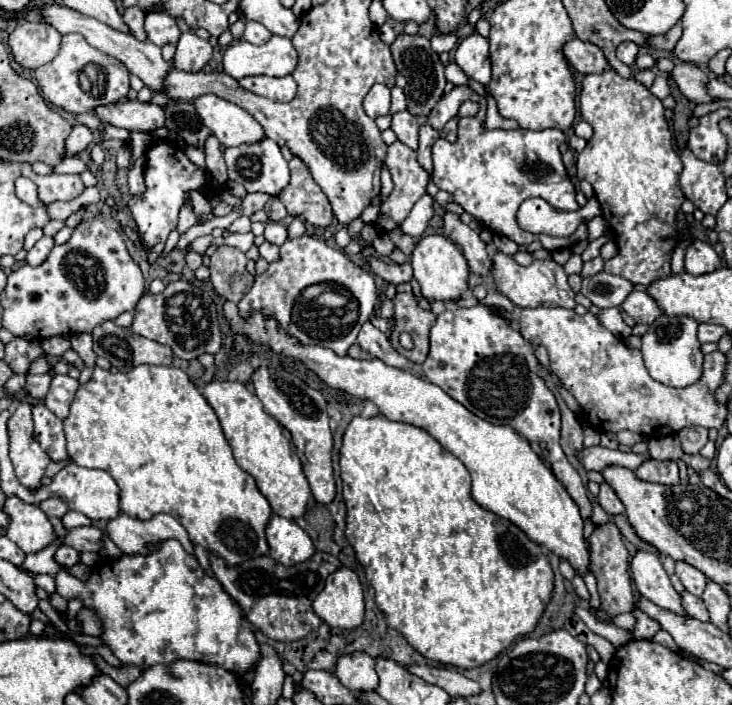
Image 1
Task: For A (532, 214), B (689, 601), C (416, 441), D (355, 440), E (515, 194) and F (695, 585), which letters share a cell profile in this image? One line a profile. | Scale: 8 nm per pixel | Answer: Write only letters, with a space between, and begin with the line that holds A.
A
B
C D
E
F

